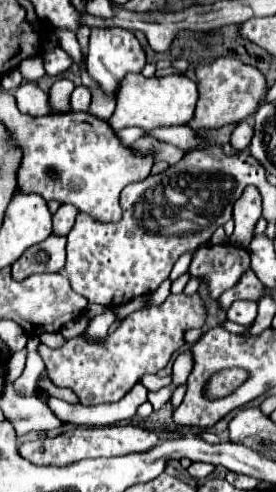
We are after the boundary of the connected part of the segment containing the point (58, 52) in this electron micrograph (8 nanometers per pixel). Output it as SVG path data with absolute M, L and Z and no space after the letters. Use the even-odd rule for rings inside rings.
M57 47L57 49L49 51L49 53L43 53L43 63L45 63L47 75L59 75L65 69L69 69L73 61L61 47Z

